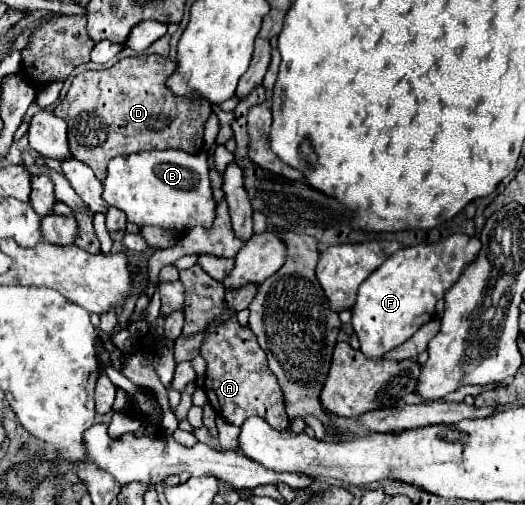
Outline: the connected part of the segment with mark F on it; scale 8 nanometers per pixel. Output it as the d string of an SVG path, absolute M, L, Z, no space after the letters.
M456 233L438 243L420 243L390 255L360 285L354 307L350 309L352 329L360 341L360 351L370 359L378 359L410 339L424 323L432 321L436 301L460 279L462 271L476 259L478 251L480 241L476 237Z

